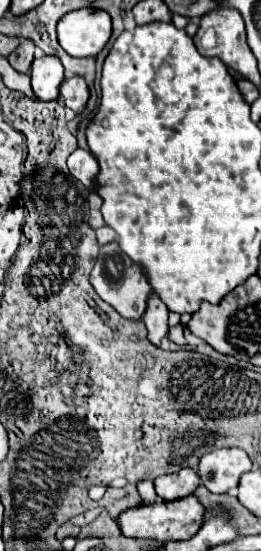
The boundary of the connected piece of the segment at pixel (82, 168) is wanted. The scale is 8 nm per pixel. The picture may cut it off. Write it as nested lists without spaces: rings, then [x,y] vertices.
[[[76,149],[68,157],[68,169],[70,169],[70,175],[76,177],[84,187],[88,187],[88,189],[96,187],[94,183],[96,183],[96,175],[98,175],[98,161],[90,151]]]

